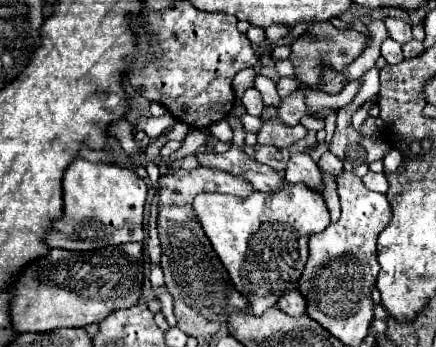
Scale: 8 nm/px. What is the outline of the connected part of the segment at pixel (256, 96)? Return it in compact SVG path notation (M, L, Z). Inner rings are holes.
M254 87L246 89L240 101L242 101L242 105L246 107L246 111L248 111L250 115L260 115L260 113L262 113L262 107L264 107L264 103L262 103L262 97L260 97L260 93L258 93Z

